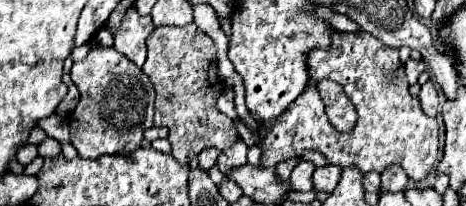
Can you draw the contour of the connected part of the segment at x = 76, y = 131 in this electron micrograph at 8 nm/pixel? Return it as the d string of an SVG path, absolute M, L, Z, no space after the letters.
M94 46L82 62L72 66L70 76L80 90L80 102L68 116L72 146L78 154L82 158L98 158L104 154L130 156L130 152L136 152L144 132L154 126L156 92L144 72L114 48Z

